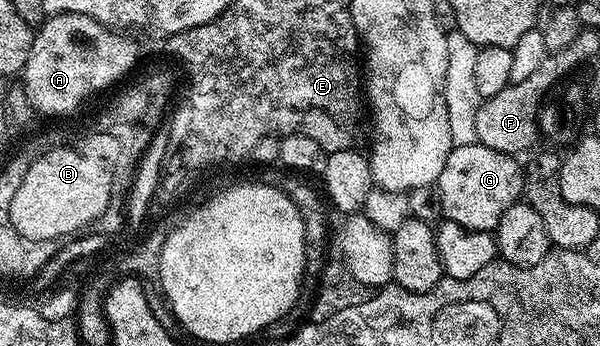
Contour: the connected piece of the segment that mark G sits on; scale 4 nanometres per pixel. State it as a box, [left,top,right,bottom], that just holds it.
[435,144,525,231]

